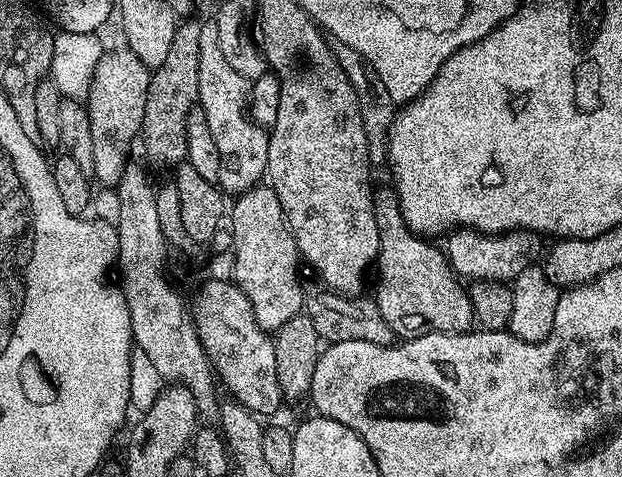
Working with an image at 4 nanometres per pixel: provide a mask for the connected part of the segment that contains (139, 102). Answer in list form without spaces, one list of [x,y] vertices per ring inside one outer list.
[[[120,47],[116,53],[104,52],[93,71],[91,86],[85,98],[85,112],[92,127],[93,177],[98,184],[100,181],[103,185],[118,186],[121,175],[128,167],[127,152],[134,141],[136,144],[143,128],[145,99],[151,75],[152,70],[126,47]]]

